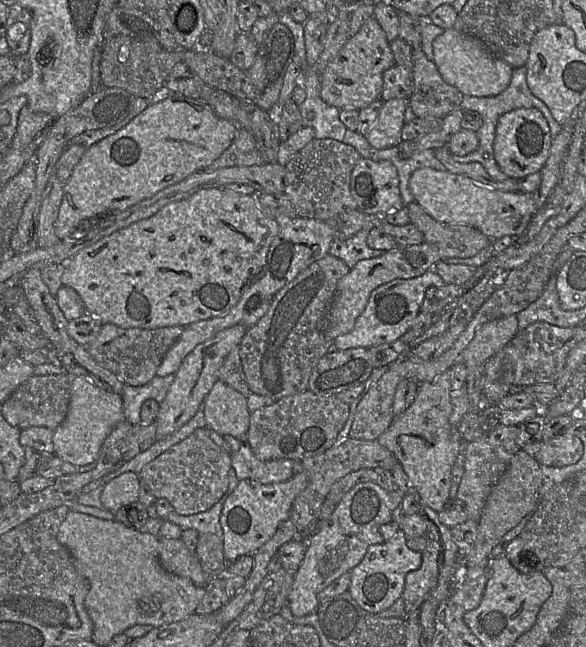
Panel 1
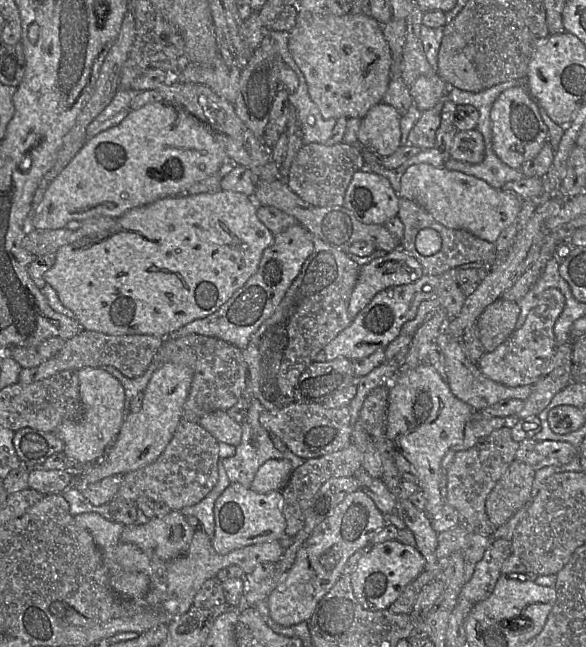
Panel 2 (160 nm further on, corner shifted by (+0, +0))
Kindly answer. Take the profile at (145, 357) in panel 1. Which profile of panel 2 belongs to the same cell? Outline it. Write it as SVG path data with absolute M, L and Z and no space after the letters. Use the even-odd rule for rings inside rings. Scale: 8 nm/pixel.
M82 330L66 340L63 348L52 358L35 367L22 368L18 382L30 384L48 378L60 371L81 369L84 367L100 368L113 366L128 378L141 376L153 361L163 343L162 338L151 335L108 335L92 330Z

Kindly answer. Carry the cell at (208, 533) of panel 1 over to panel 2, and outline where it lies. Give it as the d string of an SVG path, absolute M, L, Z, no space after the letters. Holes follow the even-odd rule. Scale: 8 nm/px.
M222 459L218 461L218 481L213 489L197 504L185 507L181 510L183 515L195 516L201 523L202 530L212 538L215 530L214 506L218 497L231 484L222 464Z

